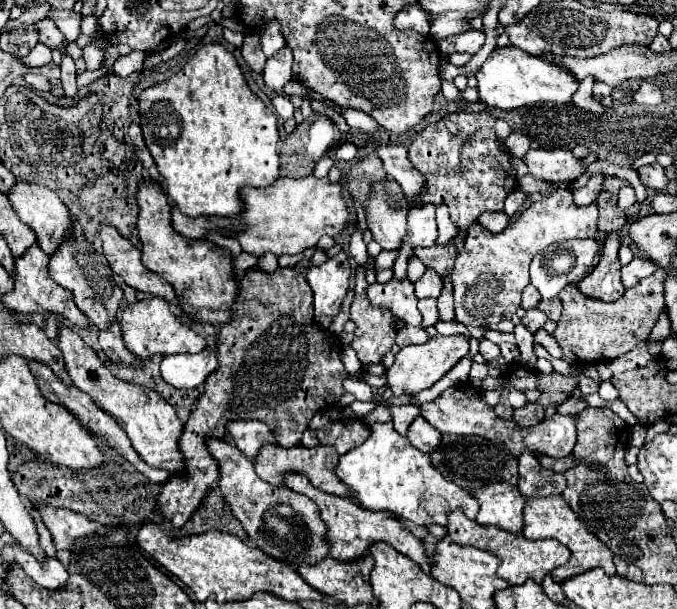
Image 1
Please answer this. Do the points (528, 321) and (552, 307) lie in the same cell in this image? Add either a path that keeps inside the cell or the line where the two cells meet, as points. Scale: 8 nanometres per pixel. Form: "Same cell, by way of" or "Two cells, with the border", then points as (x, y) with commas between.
Two cells, with the border (538, 308), (541, 311), (543, 311), (545, 315), (547, 315), (548, 320)

